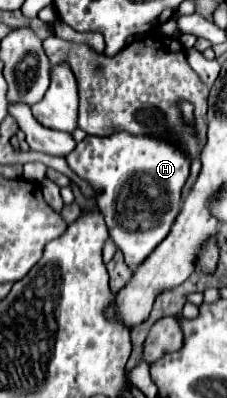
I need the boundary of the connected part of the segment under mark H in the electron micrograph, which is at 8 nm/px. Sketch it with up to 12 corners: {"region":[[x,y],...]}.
{"region":[[87,135],[67,163],[101,189],[135,271],[169,235],[189,157],[167,141]]}

